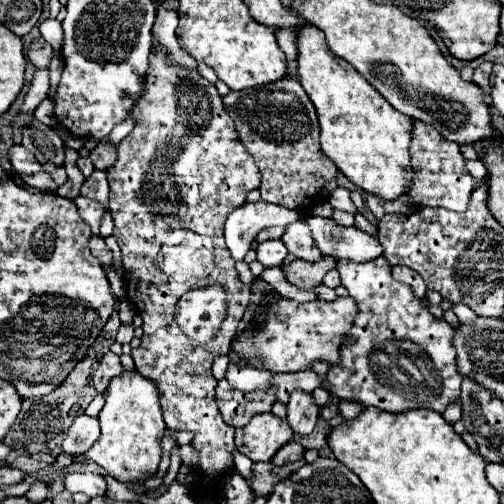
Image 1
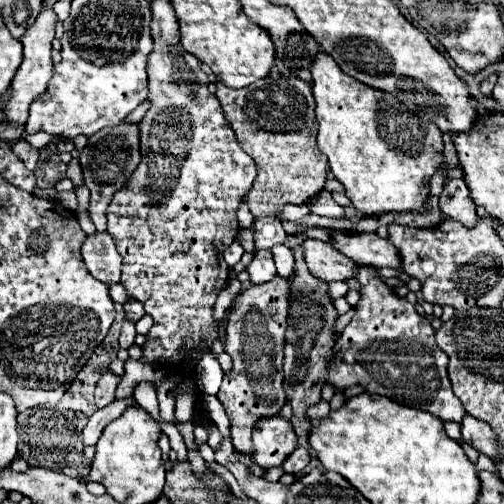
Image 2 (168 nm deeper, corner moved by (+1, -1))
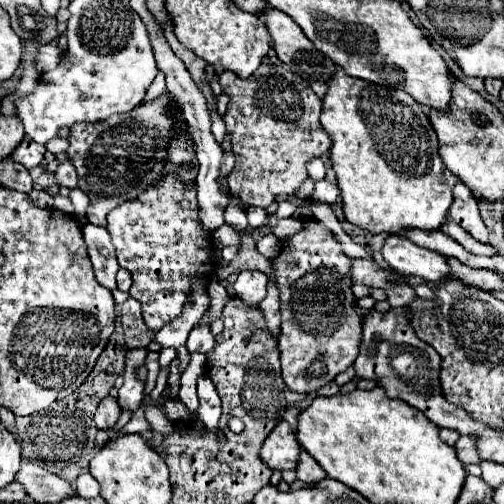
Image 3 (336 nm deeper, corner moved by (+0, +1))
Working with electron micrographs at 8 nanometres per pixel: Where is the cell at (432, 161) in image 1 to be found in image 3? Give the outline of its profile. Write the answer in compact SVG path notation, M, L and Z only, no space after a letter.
M461 181L453 189L453 203L449 209L449 217L455 223L459 223L465 231L469 231L479 243L489 243L489 233L479 215L477 199Z

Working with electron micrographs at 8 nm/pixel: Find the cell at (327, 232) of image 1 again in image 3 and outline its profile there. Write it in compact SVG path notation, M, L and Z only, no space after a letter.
M387 237L383 247L383 259L399 275L415 275L427 283L439 283L451 277L447 257L415 245L407 237Z

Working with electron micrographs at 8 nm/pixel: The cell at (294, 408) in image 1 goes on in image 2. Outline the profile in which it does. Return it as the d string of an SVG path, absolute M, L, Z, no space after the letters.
M302 247L294 249L296 265L292 275L292 303L288 313L286 327L286 345L284 345L284 391L288 403L296 417L306 417L306 409L320 401L322 385L326 383L326 363L332 357L334 347L334 321L338 313L332 307L328 297L328 287L324 281L312 277L306 269Z

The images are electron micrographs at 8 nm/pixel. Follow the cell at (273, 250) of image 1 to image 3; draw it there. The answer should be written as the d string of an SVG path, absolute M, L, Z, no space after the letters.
M243 271L235 281L235 295L245 305L259 305L267 295L267 277L261 271Z

